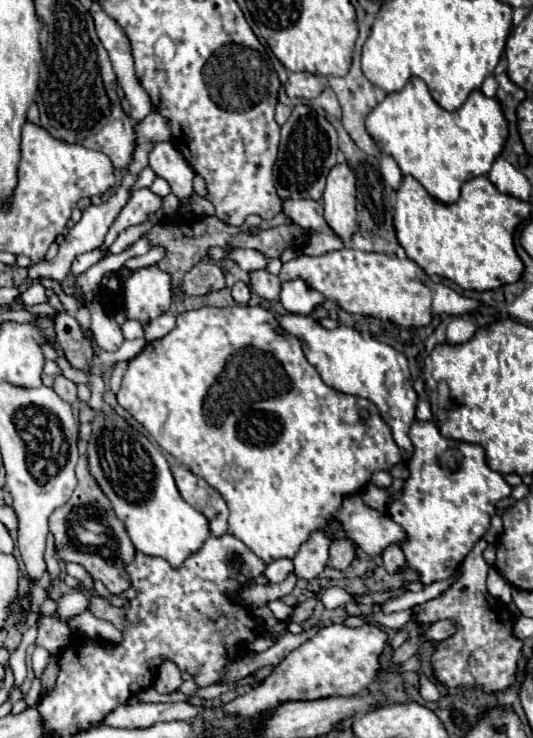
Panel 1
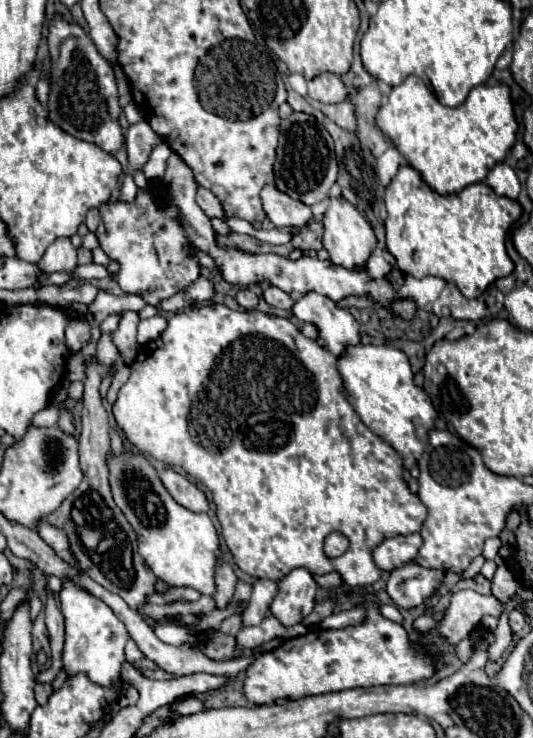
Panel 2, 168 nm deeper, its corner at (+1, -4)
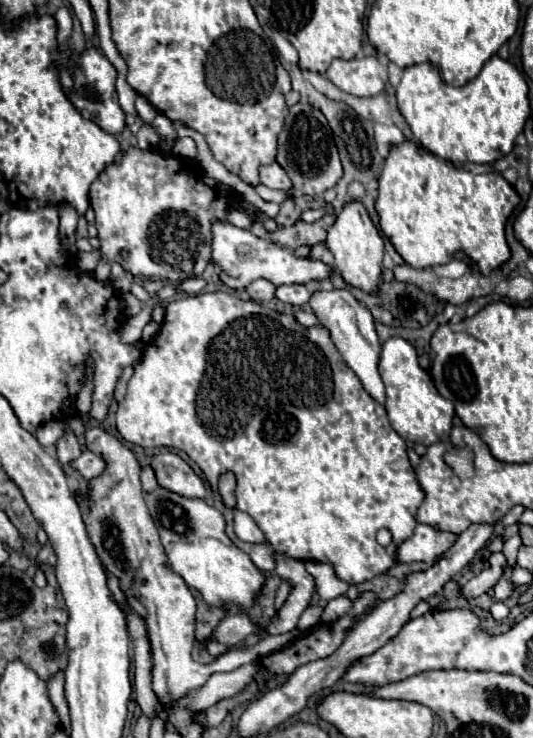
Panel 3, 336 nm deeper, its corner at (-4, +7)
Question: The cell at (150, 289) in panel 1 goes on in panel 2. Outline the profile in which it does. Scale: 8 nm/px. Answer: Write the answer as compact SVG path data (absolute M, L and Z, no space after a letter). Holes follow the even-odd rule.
M148 188L146 192L138 190L138 196L132 204L114 200L102 204L102 220L96 230L96 236L108 258L120 262L120 272L116 276L120 288L126 294L138 294L144 298L146 304L160 308L162 300L174 296L198 278L200 266L196 258L190 256L194 244L188 240L182 226L176 222L178 212L170 206L158 208L154 196L156 188Z

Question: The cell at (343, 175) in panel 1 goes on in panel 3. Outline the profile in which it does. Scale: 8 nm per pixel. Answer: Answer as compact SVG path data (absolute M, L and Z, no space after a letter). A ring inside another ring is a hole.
M357 201L343 207L343 211L337 215L337 221L327 233L327 247L333 253L333 267L343 277L343 281L351 287L357 287L365 293L377 295L381 277L383 277L383 239L373 225L371 217L367 215L365 207Z

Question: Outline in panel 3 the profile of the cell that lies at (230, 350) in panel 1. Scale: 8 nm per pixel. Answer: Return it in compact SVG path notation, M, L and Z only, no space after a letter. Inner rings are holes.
M215 291L215 293L199 293L195 297L185 297L179 301L171 301L165 307L165 319L161 325L161 331L147 343L141 361L135 365L135 373L127 385L127 393L125 399L119 403L117 409L117 431L121 433L121 437L133 445L139 447L175 447L185 451L203 471L203 475L207 477L211 489L213 489L213 505L223 513L225 521L227 521L227 535L229 539L251 557L251 561L261 569L261 571L273 571L273 553L279 551L287 557L299 559L299 561L319 561L319 563L327 563L333 565L335 575L345 581L345 583L363 583L367 579L373 579L381 573L385 573L387 569L391 569L397 561L395 561L395 551L397 547L409 539L413 535L413 529L417 525L415 521L415 513L419 509L419 505L423 503L423 491L415 479L413 467L409 463L407 451L405 451L405 441L395 433L395 429L391 427L387 413L383 409L383 405L379 405L361 385L361 381L357 379L357 375L347 367L347 363L343 361L341 353L337 351L337 347L331 341L331 335L327 333L325 327L305 327L299 325L295 321L293 315L283 315L277 313L273 309L261 307L255 301L243 301L231 293L225 291ZM355 433L367 433L367 447L359 447L359 441L355 439ZM225 471L233 471L237 477L237 509L249 513L253 517L253 521L257 523L257 527L265 533L265 543L263 545L253 545L253 543L245 543L241 541L235 533L233 533L233 509L227 509L221 501L221 495L217 491L217 481L219 475ZM379 529L389 529L393 535L393 541L383 547L377 543L377 531Z

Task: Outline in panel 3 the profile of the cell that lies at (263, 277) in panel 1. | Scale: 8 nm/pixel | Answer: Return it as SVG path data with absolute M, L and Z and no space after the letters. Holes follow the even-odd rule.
M281 285L277 287L277 295L275 295L279 301L283 303L289 303L289 305L307 305L309 303L309 289L305 285Z

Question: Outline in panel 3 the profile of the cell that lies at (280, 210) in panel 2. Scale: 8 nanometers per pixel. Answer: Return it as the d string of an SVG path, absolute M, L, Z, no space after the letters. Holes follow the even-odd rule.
M271 163L271 165L261 165L259 167L259 181L269 187L269 189L291 189L291 179L287 177L285 169L279 163Z

